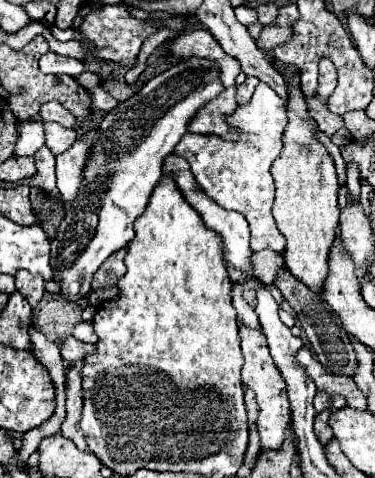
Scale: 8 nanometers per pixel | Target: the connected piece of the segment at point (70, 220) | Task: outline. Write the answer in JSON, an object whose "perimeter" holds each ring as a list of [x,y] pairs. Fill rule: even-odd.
{"perimeter":[[[193,57],[147,81],[141,91],[121,101],[101,121],[101,133],[85,167],[77,201],[67,207],[51,245],[53,281],[61,285],[61,295],[67,301],[81,303],[89,295],[93,273],[101,263],[135,237],[133,223],[145,211],[153,187],[163,177],[163,159],[173,153],[197,109],[223,89],[215,65]]]}

